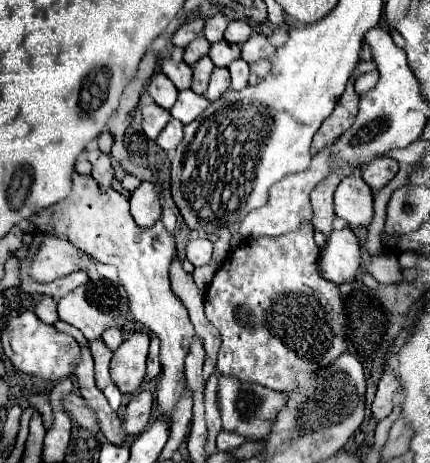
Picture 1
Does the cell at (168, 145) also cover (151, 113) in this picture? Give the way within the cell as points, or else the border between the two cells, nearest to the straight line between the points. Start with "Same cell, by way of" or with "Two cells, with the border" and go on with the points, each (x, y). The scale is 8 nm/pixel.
Two cells, with the border (155, 140), (160, 136), (160, 133), (164, 130), (164, 127), (166, 127), (166, 125), (168, 125), (168, 123), (173, 118)

